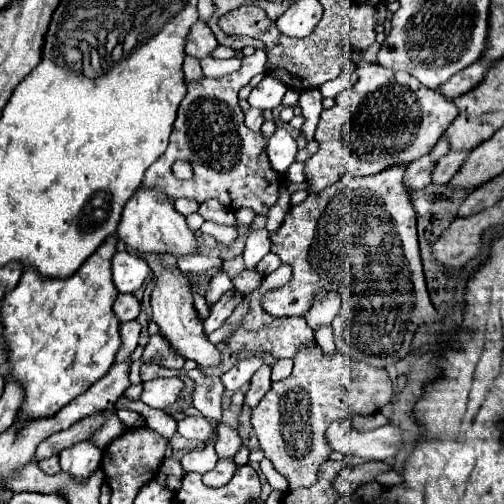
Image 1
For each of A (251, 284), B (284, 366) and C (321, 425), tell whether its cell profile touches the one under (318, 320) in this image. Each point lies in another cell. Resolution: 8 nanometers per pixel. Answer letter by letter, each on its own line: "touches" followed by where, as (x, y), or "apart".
A: apart
B: apart
C: apart

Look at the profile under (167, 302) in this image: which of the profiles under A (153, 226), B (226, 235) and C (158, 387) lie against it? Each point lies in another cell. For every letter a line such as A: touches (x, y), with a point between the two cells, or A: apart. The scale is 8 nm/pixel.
A: touches (161, 256)
B: apart
C: apart

